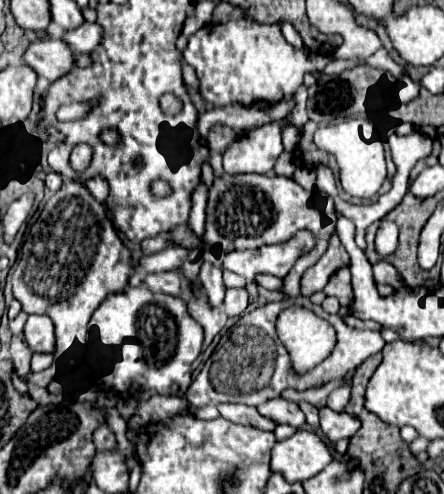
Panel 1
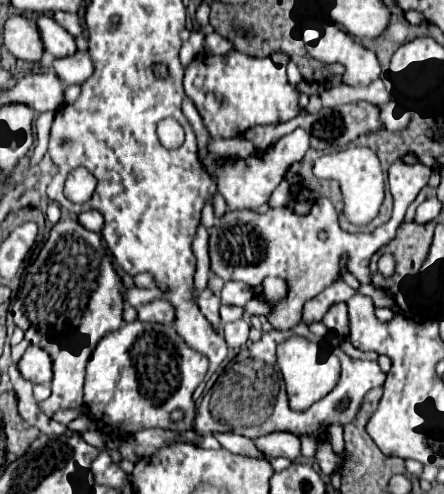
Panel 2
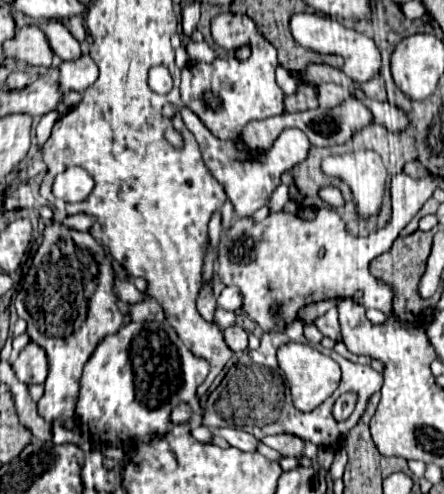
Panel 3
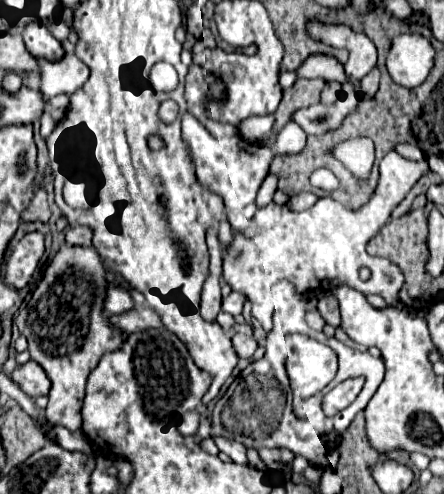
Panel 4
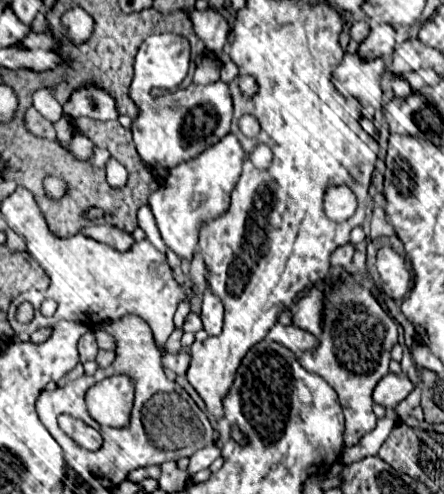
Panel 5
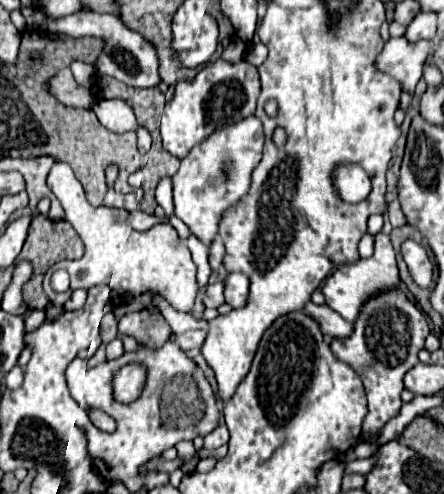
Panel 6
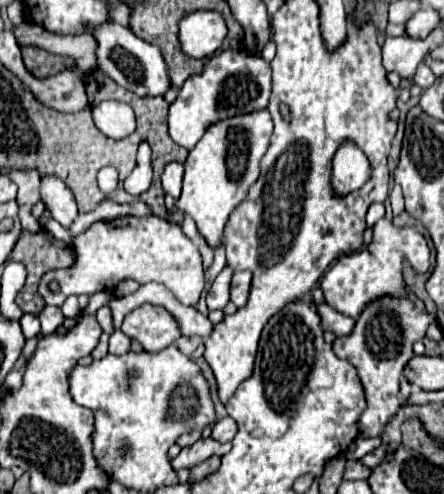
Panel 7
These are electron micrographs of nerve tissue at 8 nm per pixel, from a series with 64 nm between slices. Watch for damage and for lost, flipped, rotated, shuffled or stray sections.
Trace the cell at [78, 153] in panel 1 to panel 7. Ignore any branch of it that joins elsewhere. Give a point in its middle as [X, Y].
[350, 169]

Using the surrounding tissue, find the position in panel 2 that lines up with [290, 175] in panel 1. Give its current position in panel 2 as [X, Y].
[289, 205]

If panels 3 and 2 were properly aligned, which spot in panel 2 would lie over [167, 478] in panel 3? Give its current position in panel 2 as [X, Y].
[169, 480]

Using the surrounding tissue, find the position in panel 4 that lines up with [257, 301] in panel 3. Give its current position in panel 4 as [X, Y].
[264, 305]

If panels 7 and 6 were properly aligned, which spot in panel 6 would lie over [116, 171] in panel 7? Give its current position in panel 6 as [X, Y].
[119, 166]

